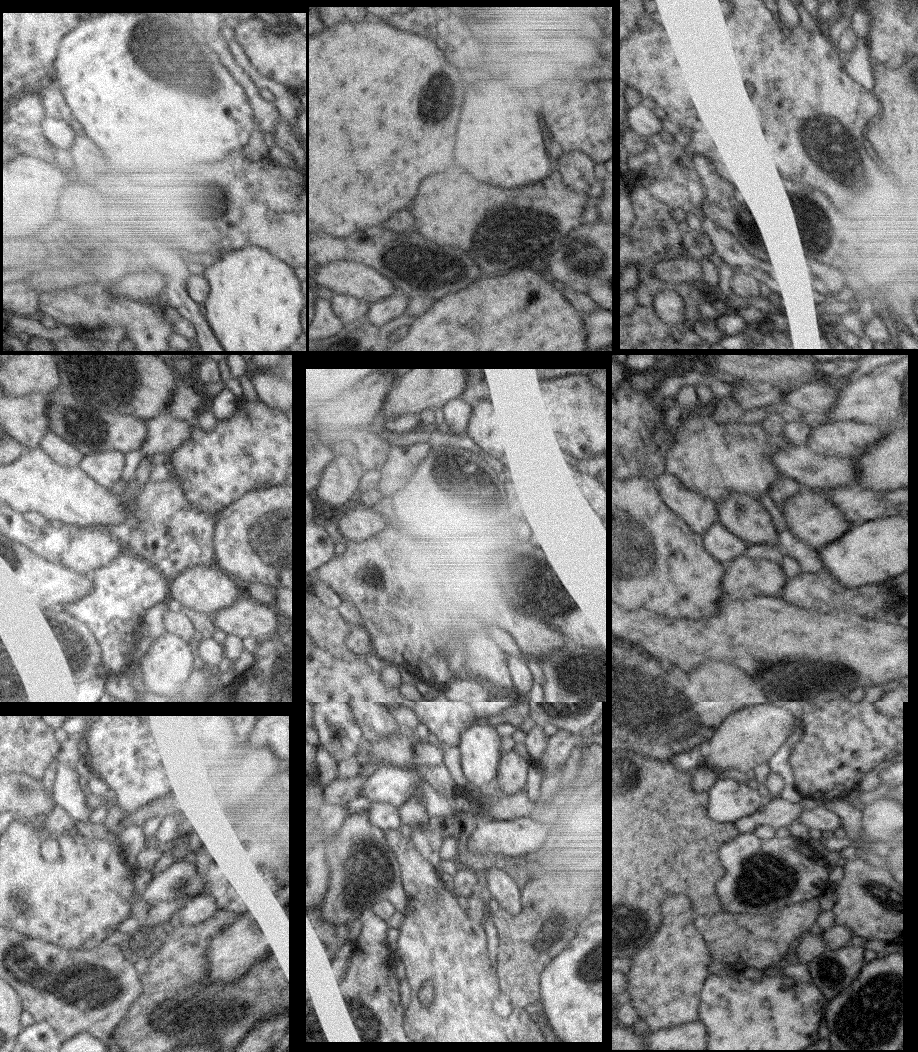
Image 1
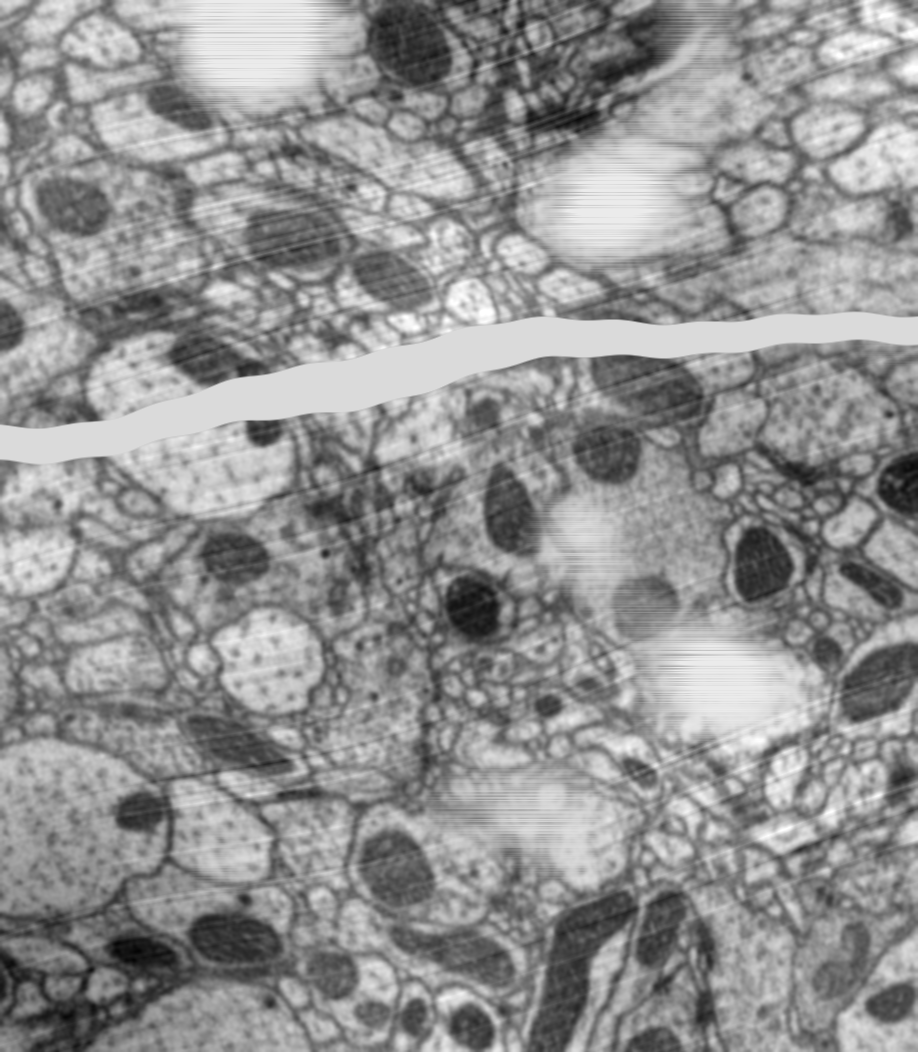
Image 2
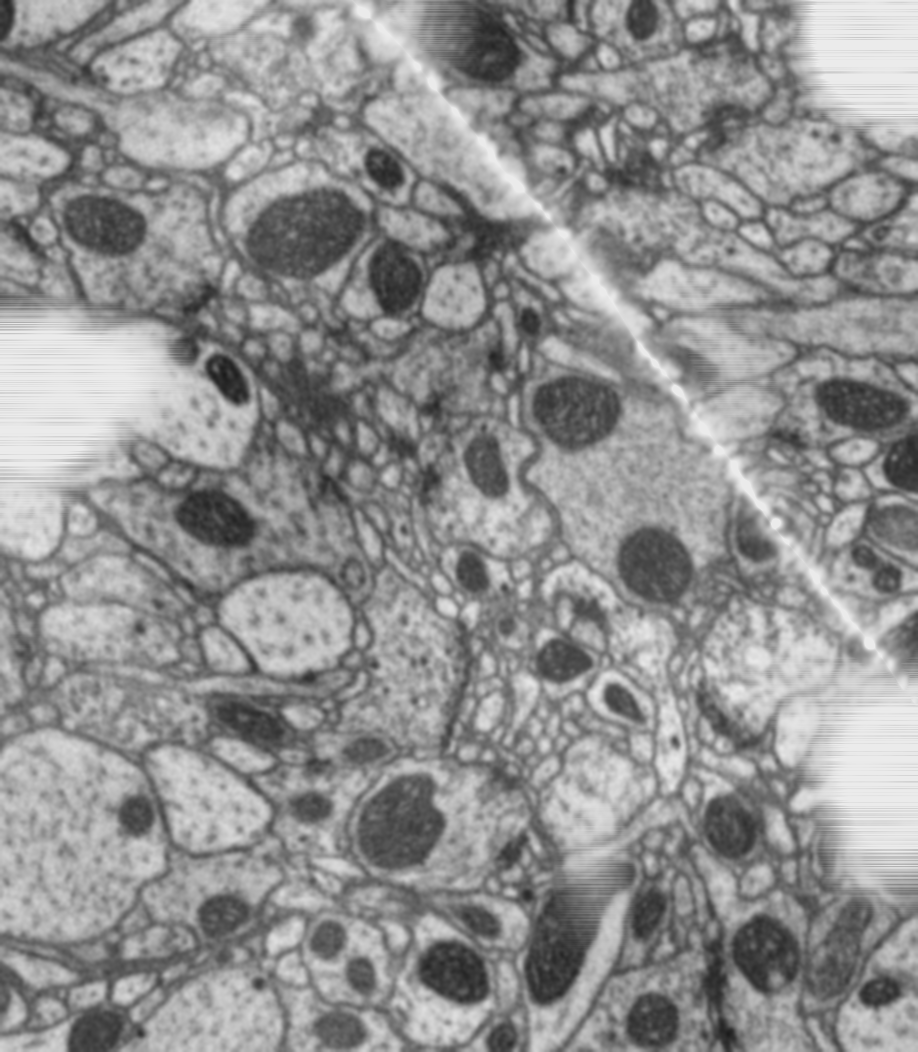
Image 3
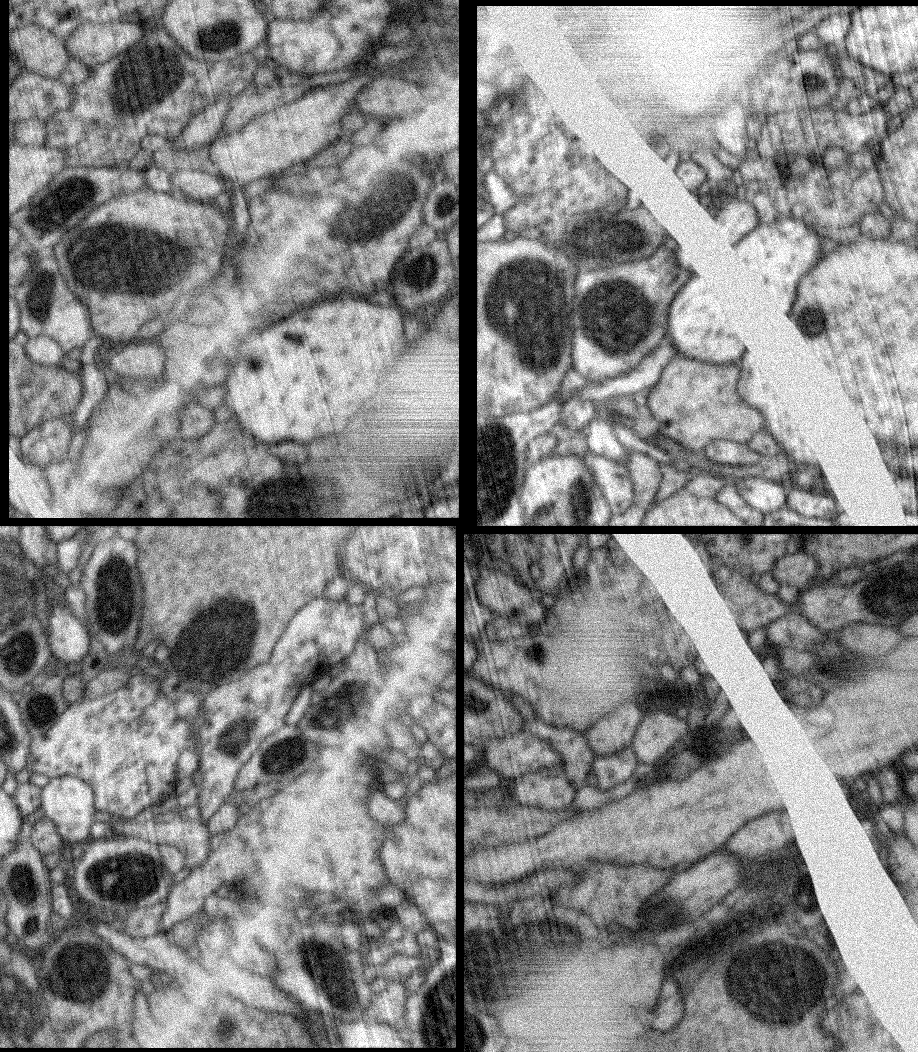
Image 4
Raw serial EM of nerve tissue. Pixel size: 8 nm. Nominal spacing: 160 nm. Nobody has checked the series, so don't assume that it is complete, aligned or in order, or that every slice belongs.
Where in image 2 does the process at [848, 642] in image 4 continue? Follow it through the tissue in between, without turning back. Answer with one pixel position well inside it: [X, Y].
[421, 102]

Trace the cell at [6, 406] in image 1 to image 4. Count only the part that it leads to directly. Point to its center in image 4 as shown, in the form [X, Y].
[30, 98]

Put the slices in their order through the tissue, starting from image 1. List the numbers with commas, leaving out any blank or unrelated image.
1, 2, 3, 4

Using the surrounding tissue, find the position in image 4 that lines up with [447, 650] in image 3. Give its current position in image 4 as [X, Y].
[518, 126]

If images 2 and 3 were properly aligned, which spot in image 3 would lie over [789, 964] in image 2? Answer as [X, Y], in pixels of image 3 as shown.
[793, 937]

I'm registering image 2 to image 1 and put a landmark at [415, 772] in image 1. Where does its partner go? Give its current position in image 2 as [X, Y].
[712, 805]

